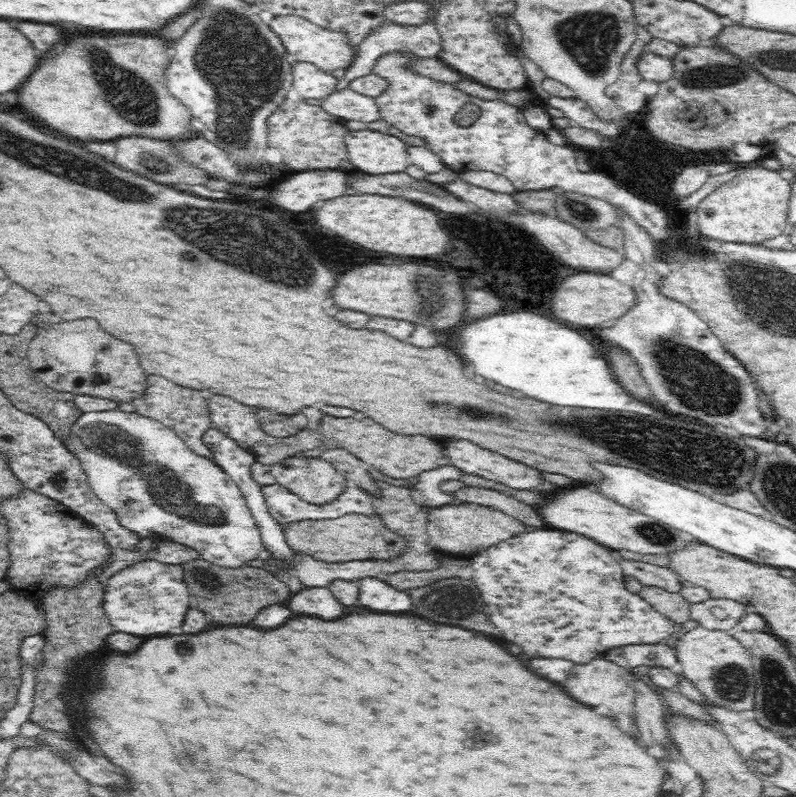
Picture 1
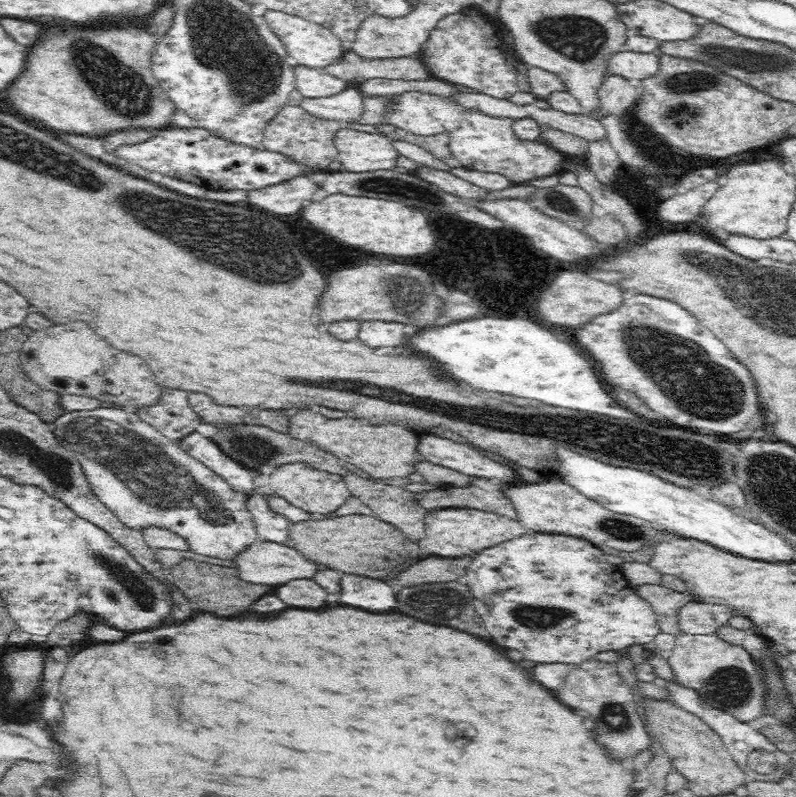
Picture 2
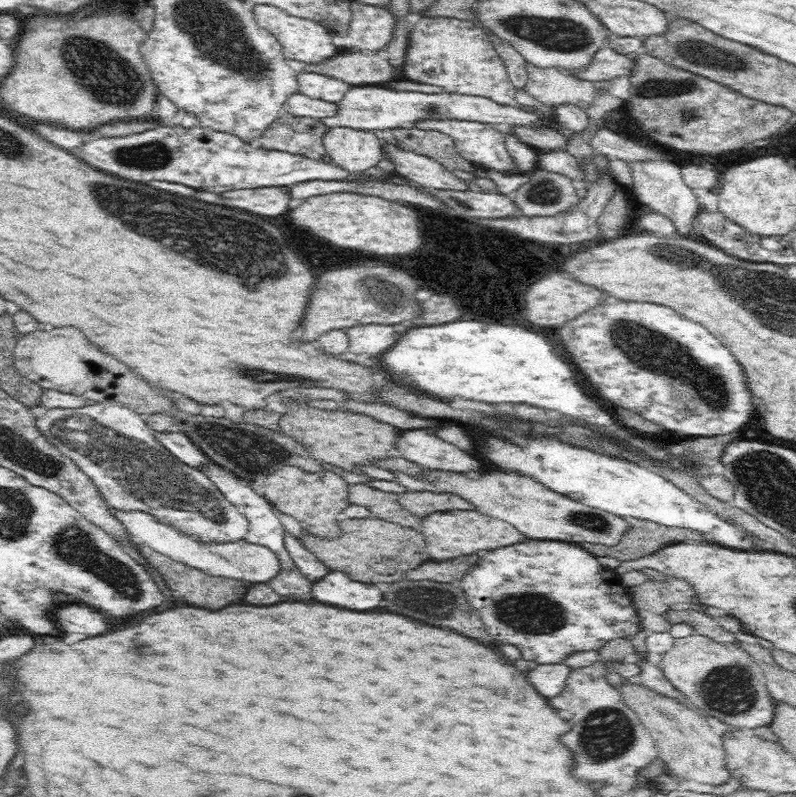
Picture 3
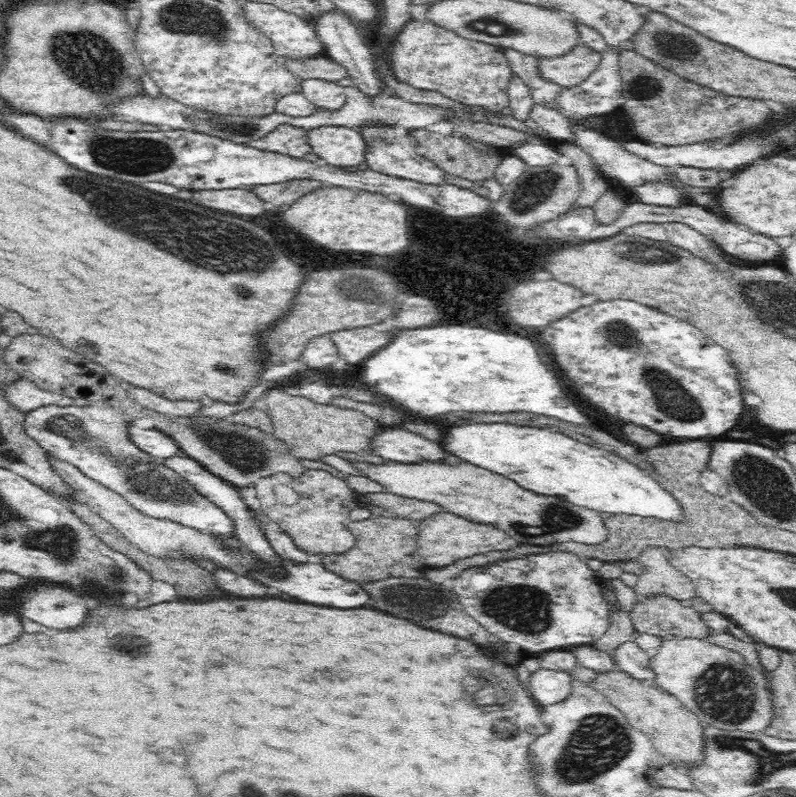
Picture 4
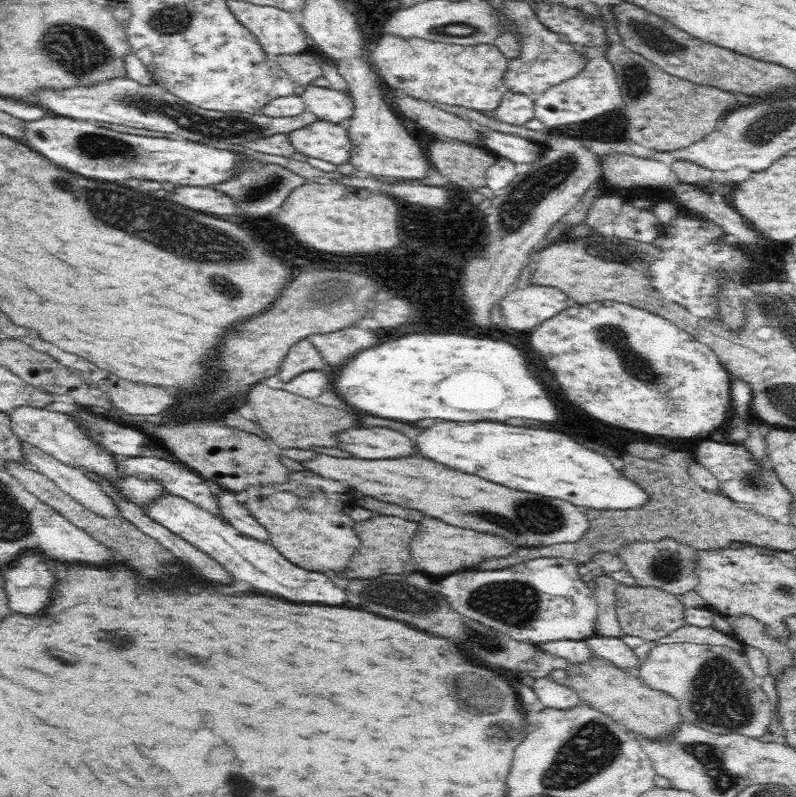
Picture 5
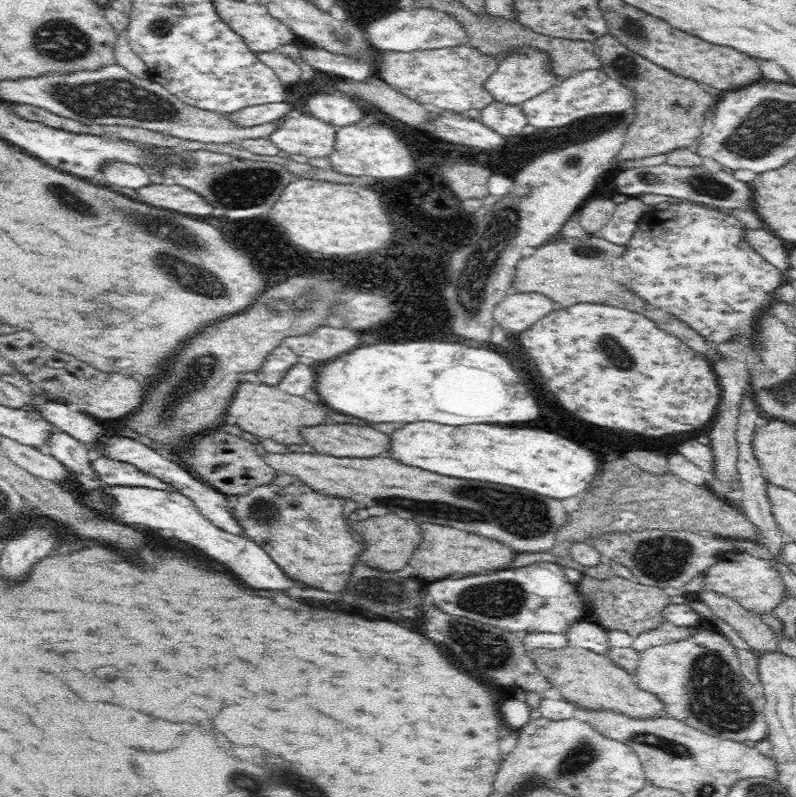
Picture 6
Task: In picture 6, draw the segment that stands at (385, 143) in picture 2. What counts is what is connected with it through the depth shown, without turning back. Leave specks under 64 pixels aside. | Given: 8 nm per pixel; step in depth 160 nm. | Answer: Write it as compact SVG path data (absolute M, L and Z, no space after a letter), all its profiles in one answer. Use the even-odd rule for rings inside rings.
M314 116L283 119L267 136L278 150L308 158L326 157L332 150L336 132L332 125Z

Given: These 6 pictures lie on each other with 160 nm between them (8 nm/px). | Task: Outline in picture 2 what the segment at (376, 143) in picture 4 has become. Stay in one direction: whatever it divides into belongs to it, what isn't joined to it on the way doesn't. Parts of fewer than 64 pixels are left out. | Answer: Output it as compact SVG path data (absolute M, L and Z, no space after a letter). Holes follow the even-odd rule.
M420 165L420 168L413 170L411 174L437 186L440 190L455 196L464 198L486 198L487 189L480 188L450 171L441 171L436 168Z

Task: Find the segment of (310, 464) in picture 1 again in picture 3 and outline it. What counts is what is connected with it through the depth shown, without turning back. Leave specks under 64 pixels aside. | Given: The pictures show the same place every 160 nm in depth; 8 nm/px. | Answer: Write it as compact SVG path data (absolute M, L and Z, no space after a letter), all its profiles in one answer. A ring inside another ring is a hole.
M286 466L275 470L264 479L263 496L282 518L292 516L298 520L304 534L328 541L340 538L340 521L345 518L344 510L351 505L348 496L349 484L342 477L327 470L308 473L298 467Z

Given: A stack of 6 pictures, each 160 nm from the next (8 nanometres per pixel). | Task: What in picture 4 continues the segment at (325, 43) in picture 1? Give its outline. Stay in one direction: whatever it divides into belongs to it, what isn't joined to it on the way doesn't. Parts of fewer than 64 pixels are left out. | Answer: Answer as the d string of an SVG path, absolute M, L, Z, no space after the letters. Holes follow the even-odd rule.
M244 2L242 10L245 17L257 28L271 43L274 53L281 59L303 59L304 57L323 56L323 46L311 22L301 16L280 10L273 4Z

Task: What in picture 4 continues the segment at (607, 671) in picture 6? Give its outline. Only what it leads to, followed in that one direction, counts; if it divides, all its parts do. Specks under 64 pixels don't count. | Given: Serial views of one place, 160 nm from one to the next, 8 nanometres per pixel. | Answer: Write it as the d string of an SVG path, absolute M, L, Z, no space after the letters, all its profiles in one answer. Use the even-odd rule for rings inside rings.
M612 670L612 672L597 672L598 678L593 683L588 683L599 692L616 710L619 710L628 724L638 732L647 736L647 739L654 744L655 749L672 764L683 764L687 768L688 764L696 763L701 759L703 751L703 725L699 723L696 715L682 704L678 696L666 692L659 687L645 681L630 677L626 672Z

